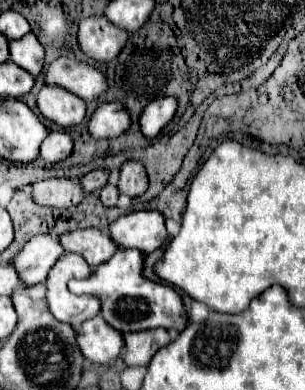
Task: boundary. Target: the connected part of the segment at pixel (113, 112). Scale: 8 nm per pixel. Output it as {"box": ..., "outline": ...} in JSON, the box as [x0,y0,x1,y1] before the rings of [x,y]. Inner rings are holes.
{"box":[87,101,131,139],"outline":[[[119,101],[101,103],[89,119],[87,131],[93,139],[113,139],[129,129],[131,121]]]}

